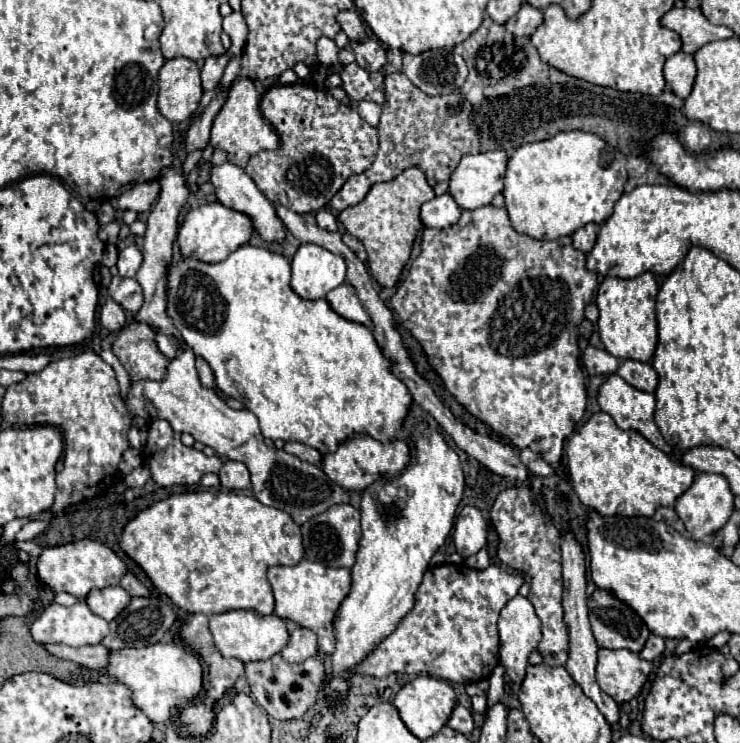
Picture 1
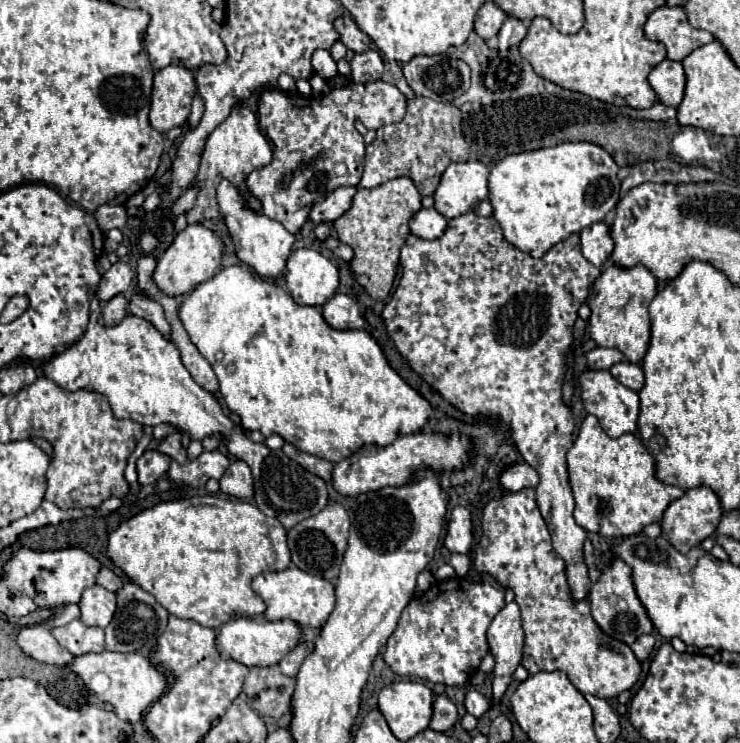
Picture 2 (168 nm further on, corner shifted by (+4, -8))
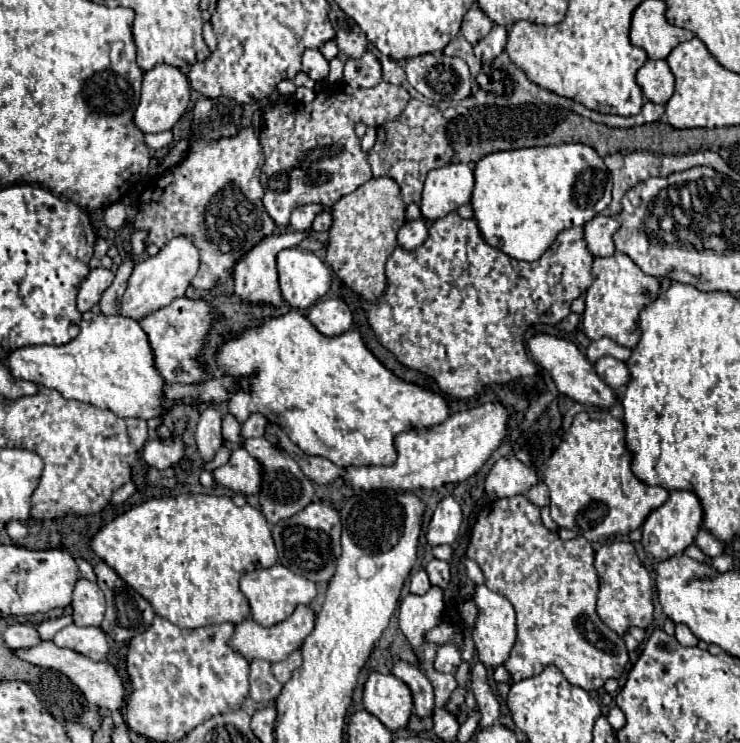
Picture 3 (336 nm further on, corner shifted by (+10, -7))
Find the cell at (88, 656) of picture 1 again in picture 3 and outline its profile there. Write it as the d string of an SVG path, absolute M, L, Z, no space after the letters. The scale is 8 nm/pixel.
M15 622L15 624L7 626L3 638L5 638L5 644L11 650L31 648L31 646L35 646L35 644L41 642L41 638L37 634L37 628L33 624L21 624L21 622Z

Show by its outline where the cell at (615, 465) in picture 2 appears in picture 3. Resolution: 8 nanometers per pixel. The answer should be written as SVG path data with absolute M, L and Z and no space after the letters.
M607 410L579 412L565 440L555 448L551 458L543 466L543 480L551 492L551 518L567 530L585 536L589 542L601 542L601 538L627 536L631 530L639 528L651 510L659 508L669 492L661 486L647 486L639 482L631 472L631 454L625 448L625 426L621 420L613 418Z

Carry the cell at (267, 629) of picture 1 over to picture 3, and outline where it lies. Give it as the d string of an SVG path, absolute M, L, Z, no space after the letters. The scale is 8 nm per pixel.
M305 604L297 606L295 612L287 620L283 620L275 626L269 626L269 628L263 628L261 624L257 624L249 618L249 620L243 620L241 624L237 624L235 634L231 638L231 648L237 650L239 654L243 654L249 662L255 658L261 658L267 662L279 662L279 660L285 660L293 650L301 648L303 640L313 630L313 624L315 624L315 612L311 606L305 606Z

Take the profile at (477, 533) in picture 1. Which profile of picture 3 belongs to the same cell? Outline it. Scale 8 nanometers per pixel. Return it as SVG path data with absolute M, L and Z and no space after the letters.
M447 496L437 504L431 522L427 526L425 538L431 546L453 544L459 534L459 528L461 528L461 506L451 496Z

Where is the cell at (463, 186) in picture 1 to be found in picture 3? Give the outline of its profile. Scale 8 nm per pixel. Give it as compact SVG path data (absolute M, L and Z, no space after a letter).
M447 164L431 170L425 178L423 198L419 202L425 220L437 220L471 200L473 170L467 164Z

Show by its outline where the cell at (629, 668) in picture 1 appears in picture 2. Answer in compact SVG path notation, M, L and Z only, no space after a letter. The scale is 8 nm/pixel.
M521 489L517 493L505 491L499 499L491 499L487 503L487 507L483 509L483 535L475 549L475 569L479 573L489 573L499 585L511 587L515 591L515 603L521 607L525 629L525 647L521 665L531 675L539 671L547 673L563 671L581 693L591 693L601 699L617 697L619 693L629 691L637 683L641 675L641 665L633 655L633 651L625 643L607 637L597 627L597 623L589 613L587 599L579 603L571 599L569 585L565 579L565 565L551 547L551 535L539 513L535 489Z

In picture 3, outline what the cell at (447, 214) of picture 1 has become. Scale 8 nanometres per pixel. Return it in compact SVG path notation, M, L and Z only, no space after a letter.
M413 220L413 222L405 222L399 228L397 234L397 244L403 250L415 250L417 246L421 246L427 238L427 224L425 220Z

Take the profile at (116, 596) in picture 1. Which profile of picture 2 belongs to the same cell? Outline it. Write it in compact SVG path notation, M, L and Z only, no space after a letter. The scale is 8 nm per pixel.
M93 585L83 591L83 597L79 601L79 609L81 609L81 621L85 625L105 629L111 623L113 613L117 609L115 593L103 589L99 585Z

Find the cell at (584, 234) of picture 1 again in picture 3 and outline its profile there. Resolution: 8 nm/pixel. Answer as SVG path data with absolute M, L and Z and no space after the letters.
M601 214L585 224L585 238L589 244L589 252L593 256L613 256L615 254L613 234L617 232L617 226L619 226L617 218L609 218Z

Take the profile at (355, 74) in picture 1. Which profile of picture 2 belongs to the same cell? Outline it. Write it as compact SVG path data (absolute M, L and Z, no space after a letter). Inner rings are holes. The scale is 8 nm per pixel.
M382 80L350 82L313 99L287 95L277 89L265 91L259 99L257 113L261 131L273 143L273 161L245 177L247 191L261 201L261 211L267 217L279 221L289 233L299 233L315 203L321 203L341 185L357 185L363 175L365 141L353 125L355 120L361 121L367 129L379 129L403 119L405 107L405 95ZM335 163L347 163L345 177L335 177Z

